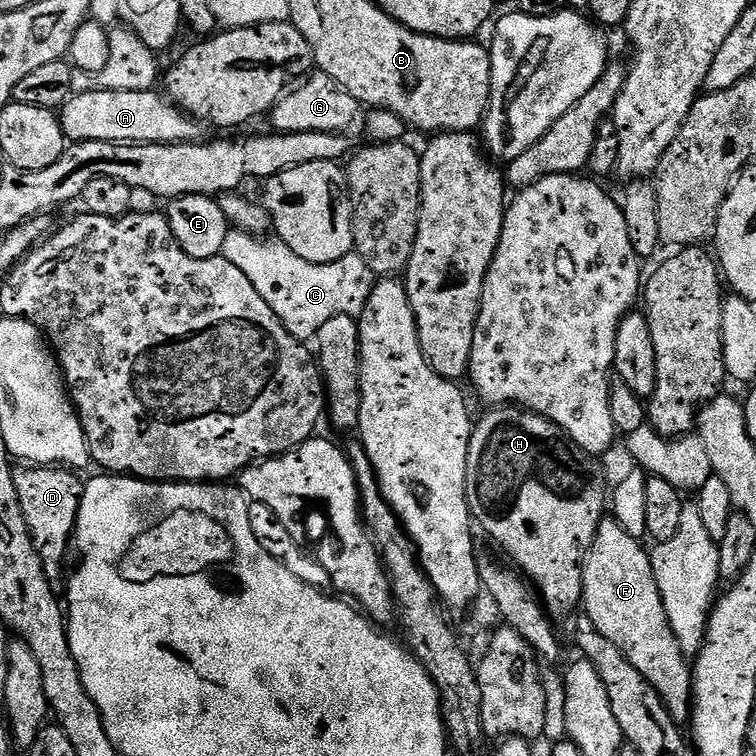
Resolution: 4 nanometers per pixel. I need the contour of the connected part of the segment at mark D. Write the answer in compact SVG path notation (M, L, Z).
M20 466L14 471L14 490L18 490L18 506L22 506L22 518L30 530L34 550L42 558L46 578L53 586L65 579L64 559L68 548L73 547L76 519L80 509L80 499L84 493L85 481L79 480L77 473L65 466Z

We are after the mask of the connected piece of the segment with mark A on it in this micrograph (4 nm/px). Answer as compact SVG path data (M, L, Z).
M156 90L74 94L59 109L58 115L65 137L72 142L93 140L115 144L183 144L201 139L201 125Z

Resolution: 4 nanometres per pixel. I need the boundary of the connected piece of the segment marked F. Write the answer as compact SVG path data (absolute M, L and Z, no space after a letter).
M615 518L601 520L592 547L588 549L584 558L584 599L582 612L590 618L590 622L596 627L604 638L610 638L622 654L658 690L666 710L677 722L684 722L691 717L692 701L694 699L694 672L689 661L682 654L678 646L678 638L674 638L674 630L670 630L670 622L666 618L666 606L662 606L662 594L658 594L658 582L654 582L654 570L652 569L652 557L649 549L643 548L637 537L626 534L622 526Z

